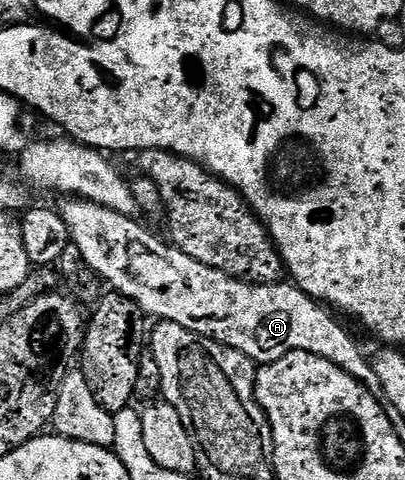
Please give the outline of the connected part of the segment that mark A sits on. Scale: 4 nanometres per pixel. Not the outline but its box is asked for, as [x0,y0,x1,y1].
[58,197,381,392]

